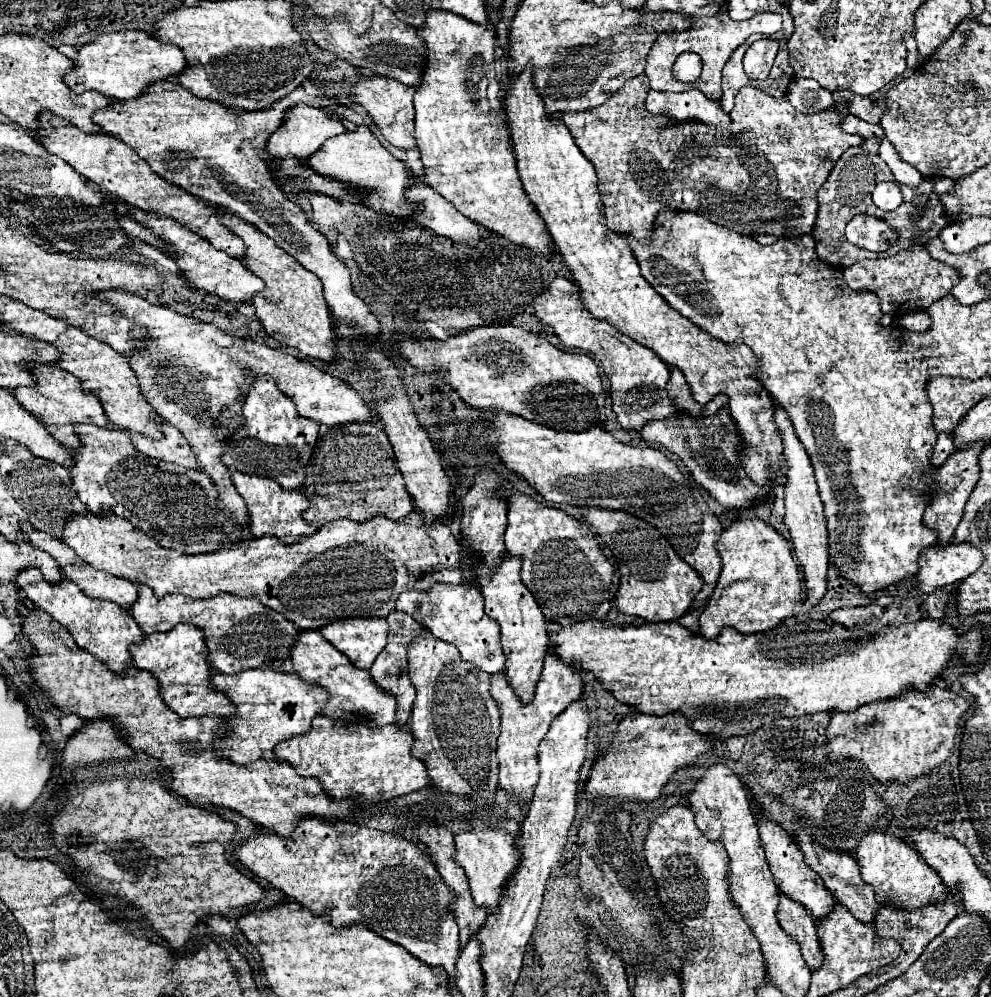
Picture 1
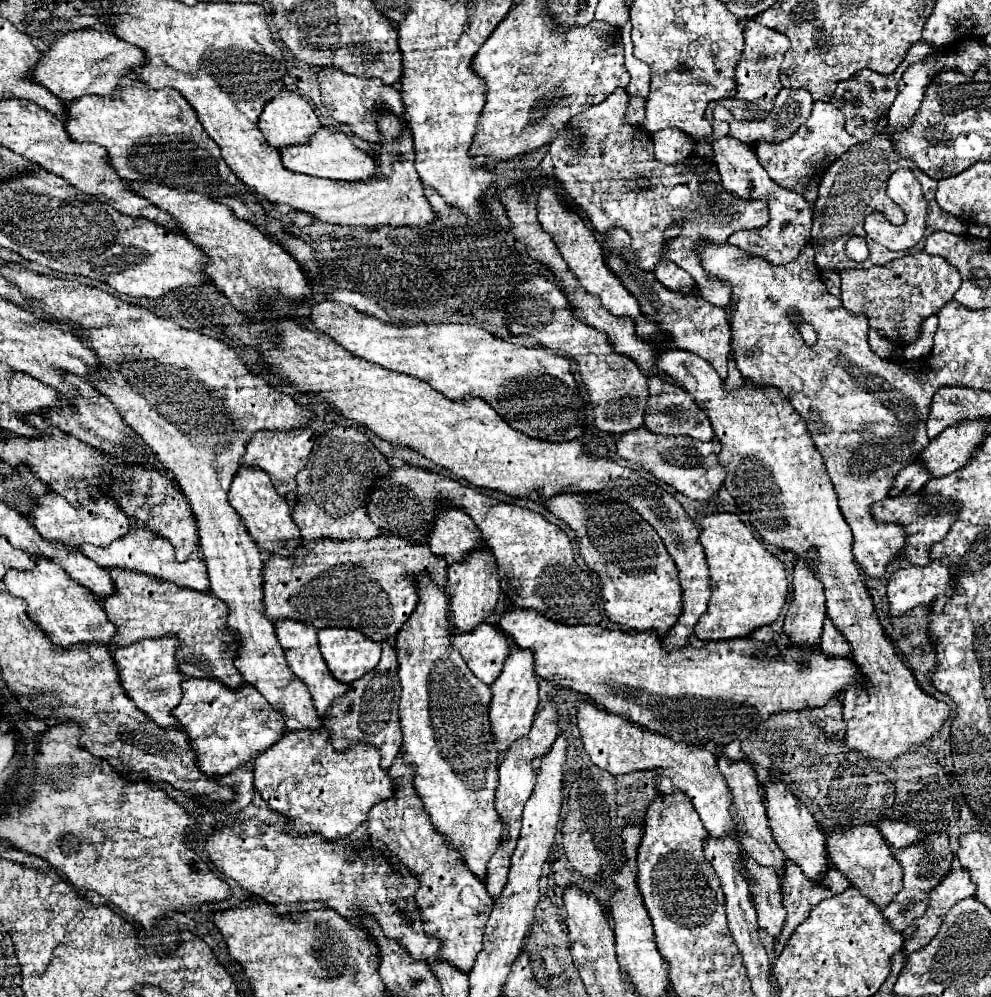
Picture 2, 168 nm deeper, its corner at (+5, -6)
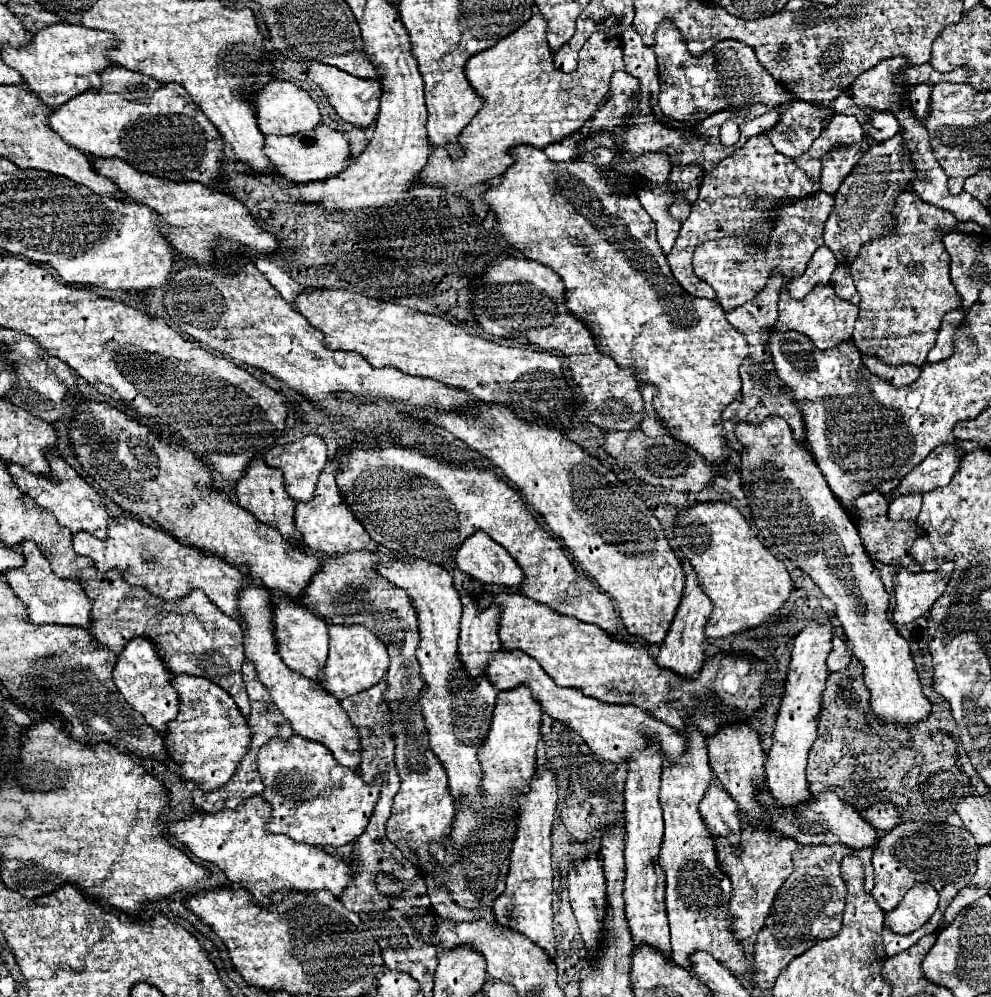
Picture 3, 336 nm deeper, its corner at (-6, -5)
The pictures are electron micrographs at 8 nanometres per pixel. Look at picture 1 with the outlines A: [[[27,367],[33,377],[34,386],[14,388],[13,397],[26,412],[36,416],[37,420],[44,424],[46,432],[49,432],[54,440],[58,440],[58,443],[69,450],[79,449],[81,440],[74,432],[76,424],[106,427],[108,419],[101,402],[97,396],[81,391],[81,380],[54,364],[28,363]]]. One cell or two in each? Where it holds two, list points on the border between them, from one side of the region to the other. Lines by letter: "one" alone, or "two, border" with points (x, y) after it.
A: one

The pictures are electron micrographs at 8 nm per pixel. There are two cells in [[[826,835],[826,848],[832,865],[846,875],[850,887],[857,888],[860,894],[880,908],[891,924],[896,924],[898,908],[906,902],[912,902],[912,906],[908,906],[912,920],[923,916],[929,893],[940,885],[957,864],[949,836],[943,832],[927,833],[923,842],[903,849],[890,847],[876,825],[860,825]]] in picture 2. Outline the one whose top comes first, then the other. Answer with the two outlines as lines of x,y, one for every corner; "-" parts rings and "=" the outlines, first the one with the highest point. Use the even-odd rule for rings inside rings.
860,825
847,831
836,831
827,833
826,848
832,865
846,875
850,882
850,887
857,888
860,894
874,903
877,908
884,910
891,902
895,901
896,894
903,888
903,869
897,863
892,852
892,847
886,842
882,833
878,831
876,825
=
936,832
935,834
927,833
927,838
923,842
908,846
903,849
892,848
892,852
896,857
897,863
900,863
903,869
903,888
900,893
896,894
895,901
891,902
882,910
882,914
887,918
891,924
896,924
896,914
898,908
906,902
912,902
912,906
908,906
908,914
912,916
912,920
923,916
928,906
928,896
932,889
940,885
947,874
956,866
955,853
950,848
949,836
943,832

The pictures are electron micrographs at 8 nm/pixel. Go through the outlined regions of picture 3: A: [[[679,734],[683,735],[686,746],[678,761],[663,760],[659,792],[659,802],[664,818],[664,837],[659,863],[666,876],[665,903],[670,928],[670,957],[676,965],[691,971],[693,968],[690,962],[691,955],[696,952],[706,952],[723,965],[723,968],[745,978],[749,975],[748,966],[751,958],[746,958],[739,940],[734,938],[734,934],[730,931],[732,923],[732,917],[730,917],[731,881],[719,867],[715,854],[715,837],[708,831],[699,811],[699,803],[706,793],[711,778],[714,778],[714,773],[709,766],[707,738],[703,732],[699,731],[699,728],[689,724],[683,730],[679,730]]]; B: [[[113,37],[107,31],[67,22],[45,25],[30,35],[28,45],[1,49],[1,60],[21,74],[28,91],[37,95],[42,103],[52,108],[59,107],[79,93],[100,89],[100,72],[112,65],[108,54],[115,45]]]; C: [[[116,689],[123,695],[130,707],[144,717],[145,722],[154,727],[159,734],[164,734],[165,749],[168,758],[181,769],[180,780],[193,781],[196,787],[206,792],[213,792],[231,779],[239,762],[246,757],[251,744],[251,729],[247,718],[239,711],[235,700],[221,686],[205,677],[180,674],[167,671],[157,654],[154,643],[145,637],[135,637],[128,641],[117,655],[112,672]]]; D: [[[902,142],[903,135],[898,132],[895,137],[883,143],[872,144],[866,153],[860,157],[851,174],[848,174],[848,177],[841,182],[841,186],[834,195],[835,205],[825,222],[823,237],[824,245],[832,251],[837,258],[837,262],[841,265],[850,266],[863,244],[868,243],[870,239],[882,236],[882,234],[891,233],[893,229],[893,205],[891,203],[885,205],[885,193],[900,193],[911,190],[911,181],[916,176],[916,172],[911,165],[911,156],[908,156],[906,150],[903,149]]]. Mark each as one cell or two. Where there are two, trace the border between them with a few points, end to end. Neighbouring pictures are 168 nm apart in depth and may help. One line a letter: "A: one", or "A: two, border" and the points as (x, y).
A: one
B: one
C: two, border (173, 674), (169, 682), (178, 697), (178, 708), (176, 715), (167, 724), (164, 734)
D: one

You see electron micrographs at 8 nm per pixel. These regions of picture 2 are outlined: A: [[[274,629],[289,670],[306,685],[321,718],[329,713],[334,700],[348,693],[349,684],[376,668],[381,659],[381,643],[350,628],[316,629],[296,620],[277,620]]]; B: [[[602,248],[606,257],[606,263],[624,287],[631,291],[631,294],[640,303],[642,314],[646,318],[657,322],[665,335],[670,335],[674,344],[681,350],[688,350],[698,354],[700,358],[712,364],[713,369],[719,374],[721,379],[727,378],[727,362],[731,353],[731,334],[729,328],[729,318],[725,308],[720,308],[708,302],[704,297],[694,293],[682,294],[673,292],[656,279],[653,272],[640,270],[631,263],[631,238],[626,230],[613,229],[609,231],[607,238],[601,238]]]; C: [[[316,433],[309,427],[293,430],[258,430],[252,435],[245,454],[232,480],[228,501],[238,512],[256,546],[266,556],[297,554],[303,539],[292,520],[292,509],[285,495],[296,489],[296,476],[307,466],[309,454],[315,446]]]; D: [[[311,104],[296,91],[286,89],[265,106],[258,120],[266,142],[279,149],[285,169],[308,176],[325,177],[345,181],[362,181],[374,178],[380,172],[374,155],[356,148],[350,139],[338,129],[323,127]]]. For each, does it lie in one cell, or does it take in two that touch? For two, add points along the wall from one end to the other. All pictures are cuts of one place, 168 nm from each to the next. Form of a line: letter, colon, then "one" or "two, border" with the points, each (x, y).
A: two, border (317, 629), (318, 649), (327, 668), (336, 678), (348, 684)
B: one
C: two, border (241, 465), (259, 467), (269, 477), (273, 487), (284, 496)
D: two, border (323, 127), (306, 142), (285, 145), (279, 149)

